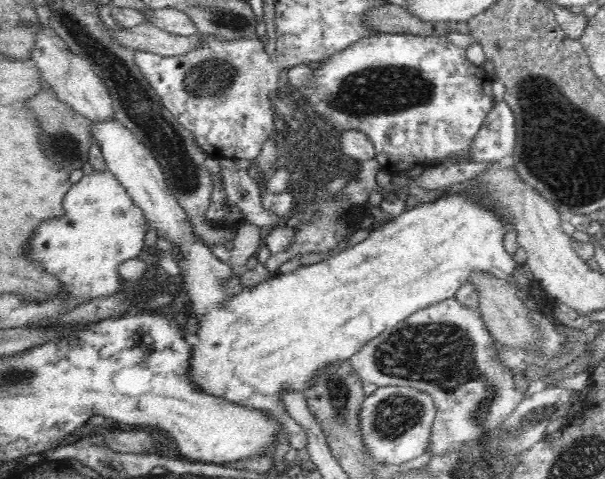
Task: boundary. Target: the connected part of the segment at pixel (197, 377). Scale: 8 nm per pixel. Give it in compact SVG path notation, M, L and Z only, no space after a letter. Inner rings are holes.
M90 119L90 132L92 132L94 142L100 146L100 151L107 163L107 169L110 170L127 189L128 195L134 200L134 203L140 207L140 209L143 209L143 214L151 221L149 225L155 233L161 233L162 237L166 237L180 253L179 267L181 267L183 271L181 277L182 286L186 287L188 296L190 296L192 300L192 313L197 315L198 320L200 320L200 331L198 331L199 340L198 343L195 343L193 346L194 353L192 353L192 363L190 363L191 379L210 395L231 401L236 405L242 405L255 410L263 409L267 411L267 413L276 415L276 418L278 418L278 420L282 422L282 426L284 426L284 432L286 432L290 441L291 448L296 449L302 458L305 458L307 455L306 449L309 441L304 429L298 423L294 422L294 419L291 419L290 414L286 412L286 406L284 406L284 402L282 402L282 398L280 398L282 391L286 391L286 389L304 391L306 385L308 385L308 381L314 377L314 371L324 368L327 364L340 364L345 360L349 361L365 345L366 341L370 341L370 339L382 335L388 327L395 327L416 311L422 310L423 307L428 307L442 302L444 299L455 297L459 289L469 281L470 274L478 272L490 273L498 279L506 280L508 283L511 283L513 280L513 286L518 288L516 278L514 278L513 274L516 266L519 266L519 264L514 261L513 255L506 252L502 244L502 239L504 239L504 235L509 230L507 223L505 223L504 219L500 218L500 216L496 215L494 211L486 209L484 205L477 203L468 195L461 192L452 196L443 195L431 203L406 210L390 221L390 223L385 223L384 225L378 226L375 230L372 230L363 241L323 261L311 265L302 265L289 274L277 273L268 280L260 283L260 285L256 285L254 288L243 289L240 286L239 277L232 274L232 268L228 266L228 263L218 260L218 258L210 252L208 244L202 241L202 239L197 238L193 233L192 224L186 222L186 212L182 210L182 206L178 206L178 200L176 200L174 194L170 192L170 188L168 188L168 184L166 184L166 176L162 173L162 168L160 168L158 160L142 141L136 137L136 134L116 119L104 119L104 121L91 121Z

